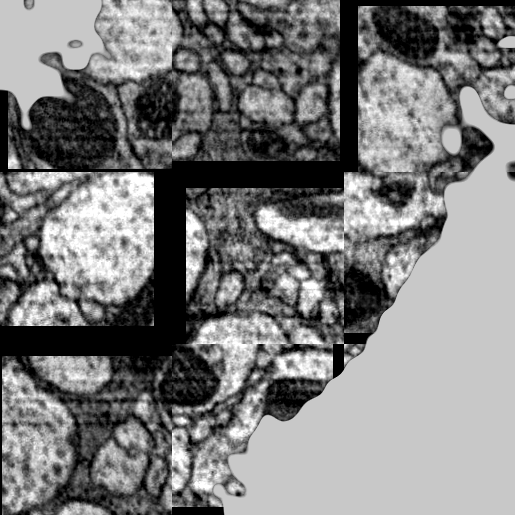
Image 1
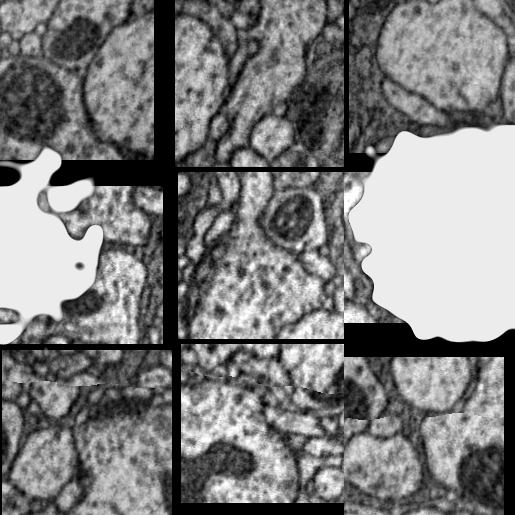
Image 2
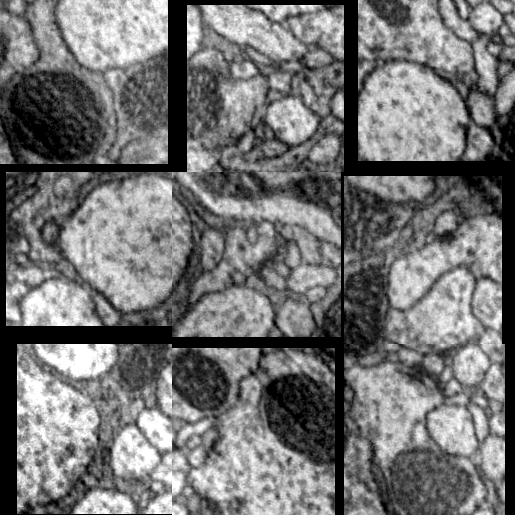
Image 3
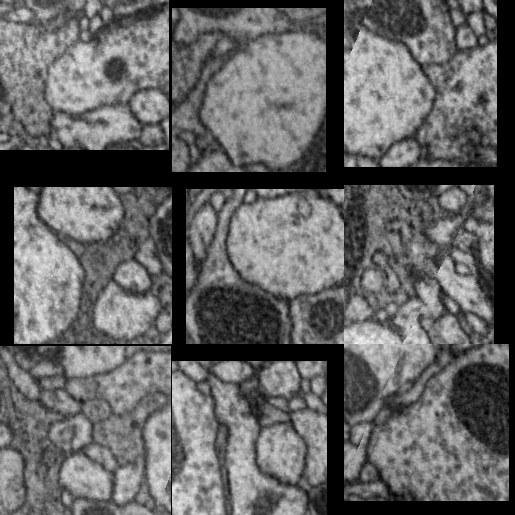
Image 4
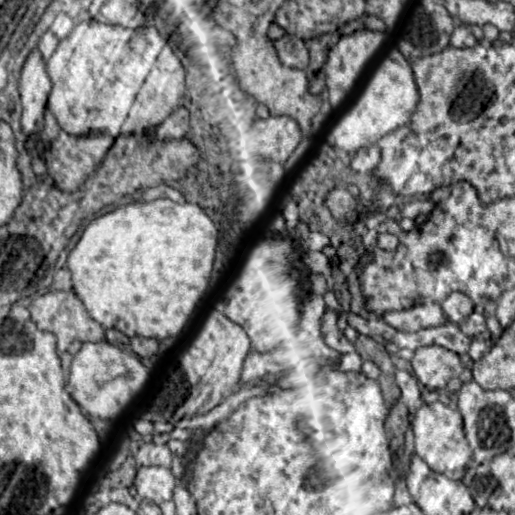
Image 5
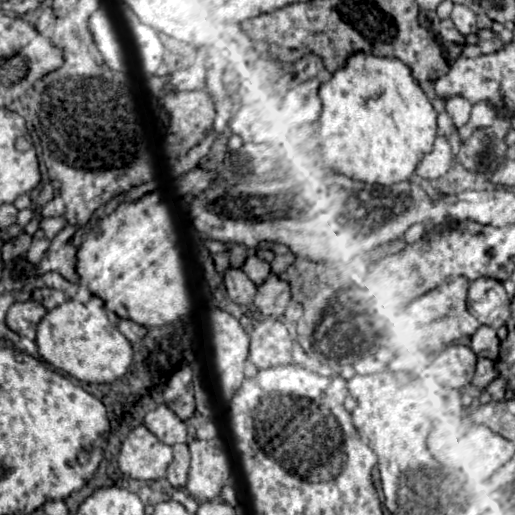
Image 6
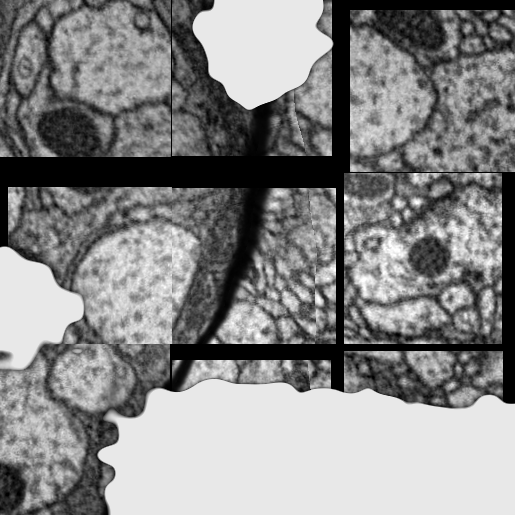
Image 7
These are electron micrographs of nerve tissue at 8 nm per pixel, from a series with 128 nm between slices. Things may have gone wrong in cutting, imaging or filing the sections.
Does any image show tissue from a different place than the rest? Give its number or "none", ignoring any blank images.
none

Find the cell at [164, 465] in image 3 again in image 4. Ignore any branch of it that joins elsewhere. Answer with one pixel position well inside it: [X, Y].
[165, 322]

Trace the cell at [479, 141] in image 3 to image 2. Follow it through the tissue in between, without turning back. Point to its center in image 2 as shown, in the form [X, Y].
[154, 202]

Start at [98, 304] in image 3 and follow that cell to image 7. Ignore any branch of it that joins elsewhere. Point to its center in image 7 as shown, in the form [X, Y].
[133, 349]

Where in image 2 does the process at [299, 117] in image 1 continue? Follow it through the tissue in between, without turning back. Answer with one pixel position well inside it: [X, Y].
[245, 290]

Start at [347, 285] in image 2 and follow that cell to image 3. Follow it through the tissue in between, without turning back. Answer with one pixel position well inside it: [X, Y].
[213, 244]

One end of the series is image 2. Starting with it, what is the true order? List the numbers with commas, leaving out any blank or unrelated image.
2, 5, 7, 4, 1, 6, 3

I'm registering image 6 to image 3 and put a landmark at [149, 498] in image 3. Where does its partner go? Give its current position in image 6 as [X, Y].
[159, 499]

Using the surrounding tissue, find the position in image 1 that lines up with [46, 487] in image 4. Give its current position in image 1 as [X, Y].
[221, 119]

